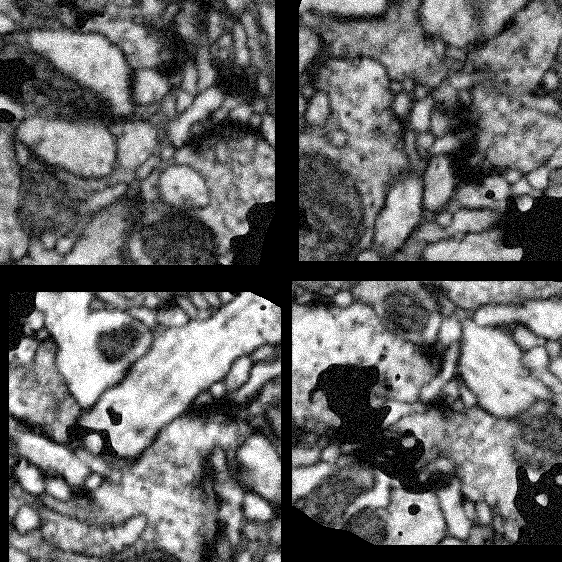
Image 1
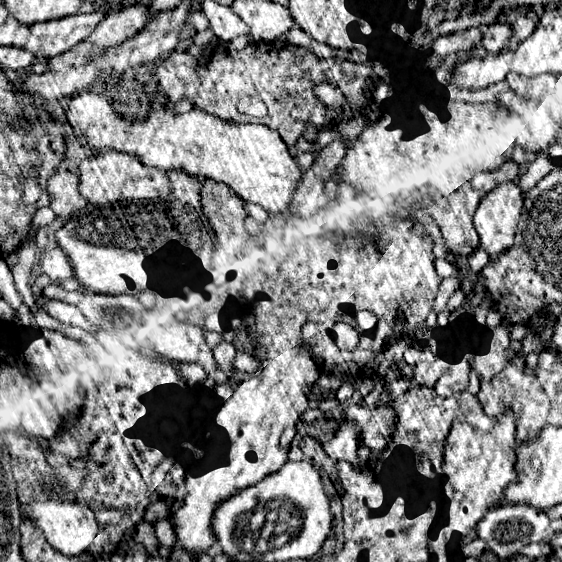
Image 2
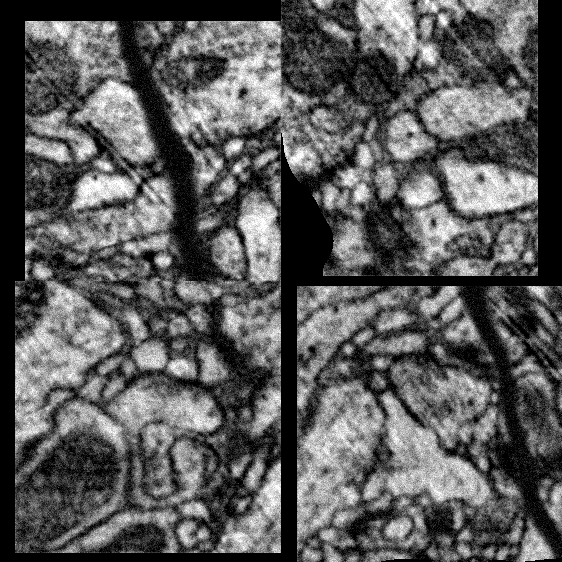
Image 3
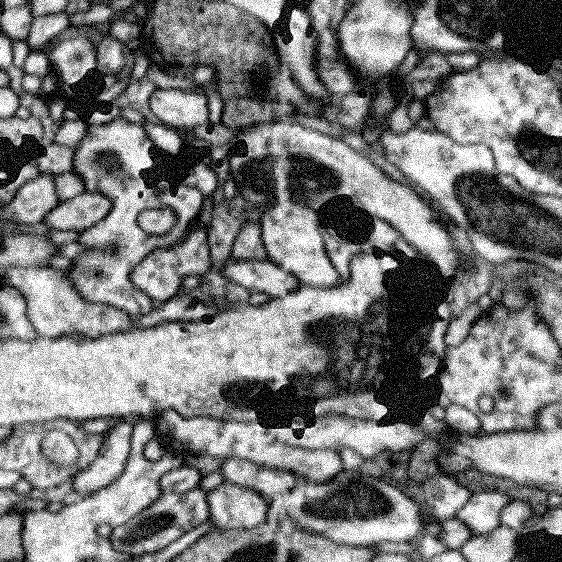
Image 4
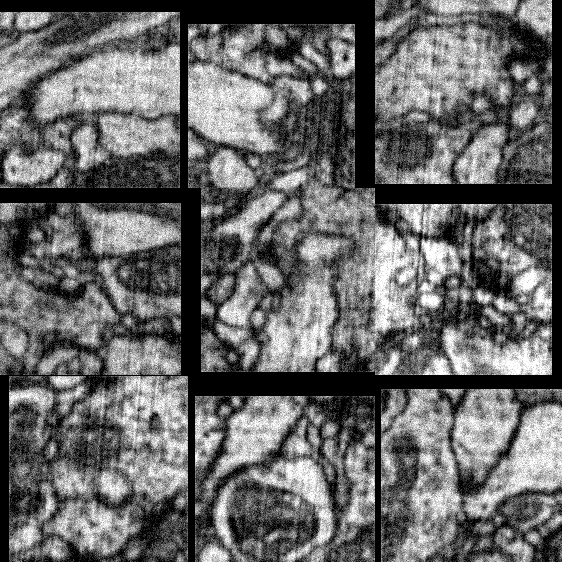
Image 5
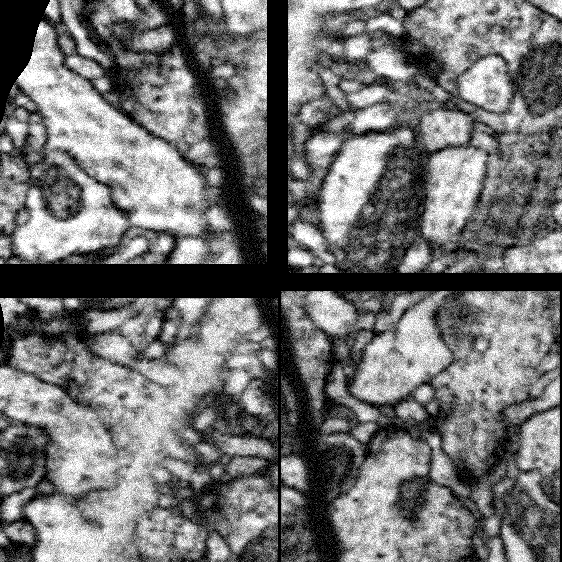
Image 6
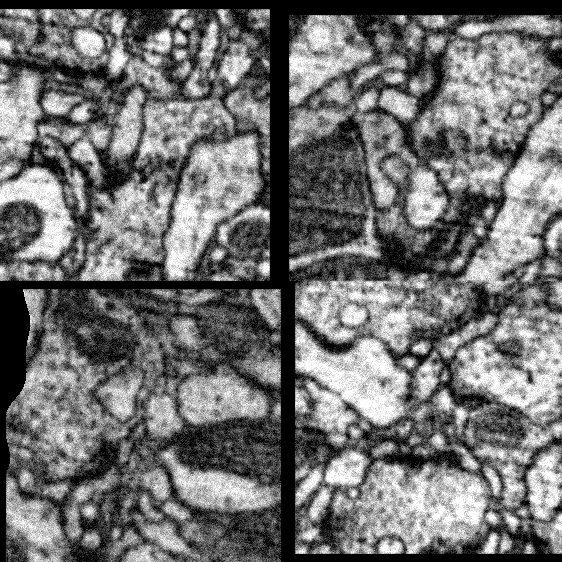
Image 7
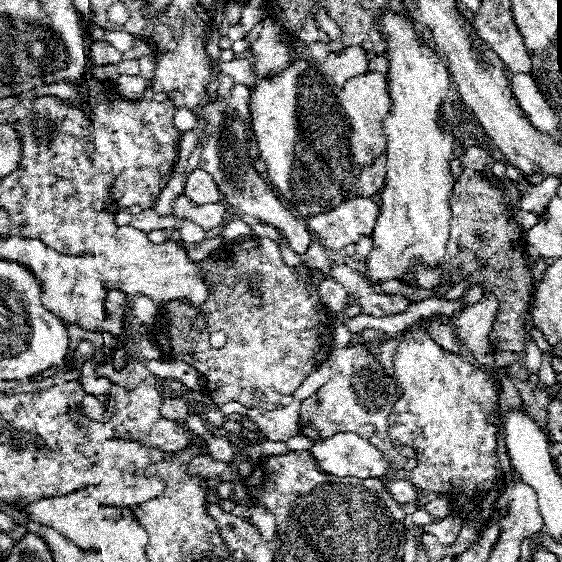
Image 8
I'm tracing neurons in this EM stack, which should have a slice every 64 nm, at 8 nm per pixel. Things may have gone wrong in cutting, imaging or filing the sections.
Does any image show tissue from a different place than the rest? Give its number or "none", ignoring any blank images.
4

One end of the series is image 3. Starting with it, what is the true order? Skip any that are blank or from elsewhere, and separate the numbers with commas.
3, 1, 6, 7, 2, 8, 5

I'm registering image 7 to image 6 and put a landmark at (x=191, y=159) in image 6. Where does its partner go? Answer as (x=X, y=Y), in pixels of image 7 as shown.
(x=538, y=121)

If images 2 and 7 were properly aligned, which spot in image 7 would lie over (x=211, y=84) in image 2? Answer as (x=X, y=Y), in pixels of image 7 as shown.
(x=313, y=291)

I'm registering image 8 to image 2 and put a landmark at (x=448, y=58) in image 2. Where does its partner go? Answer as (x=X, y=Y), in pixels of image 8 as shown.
(x=540, y=423)

